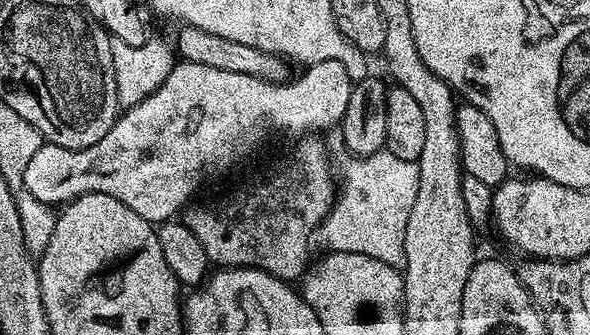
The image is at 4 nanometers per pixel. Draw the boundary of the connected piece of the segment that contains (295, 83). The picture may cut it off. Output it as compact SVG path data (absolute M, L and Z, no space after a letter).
M329 60L311 64L303 72L306 72L303 76L295 75L284 84L273 84L264 78L252 78L252 74L232 74L229 70L215 70L213 66L175 63L158 89L139 104L129 105L100 142L80 150L43 142L36 154L32 154L28 166L24 166L22 186L32 198L36 198L36 202L51 206L65 206L89 192L112 194L120 198L124 206L136 210L140 218L157 226L177 217L193 201L190 199L205 176L240 163L269 136L287 132L293 138L302 138L307 134L321 133L321 128L341 125L348 110L348 98L354 89L348 70L344 70L340 62Z

